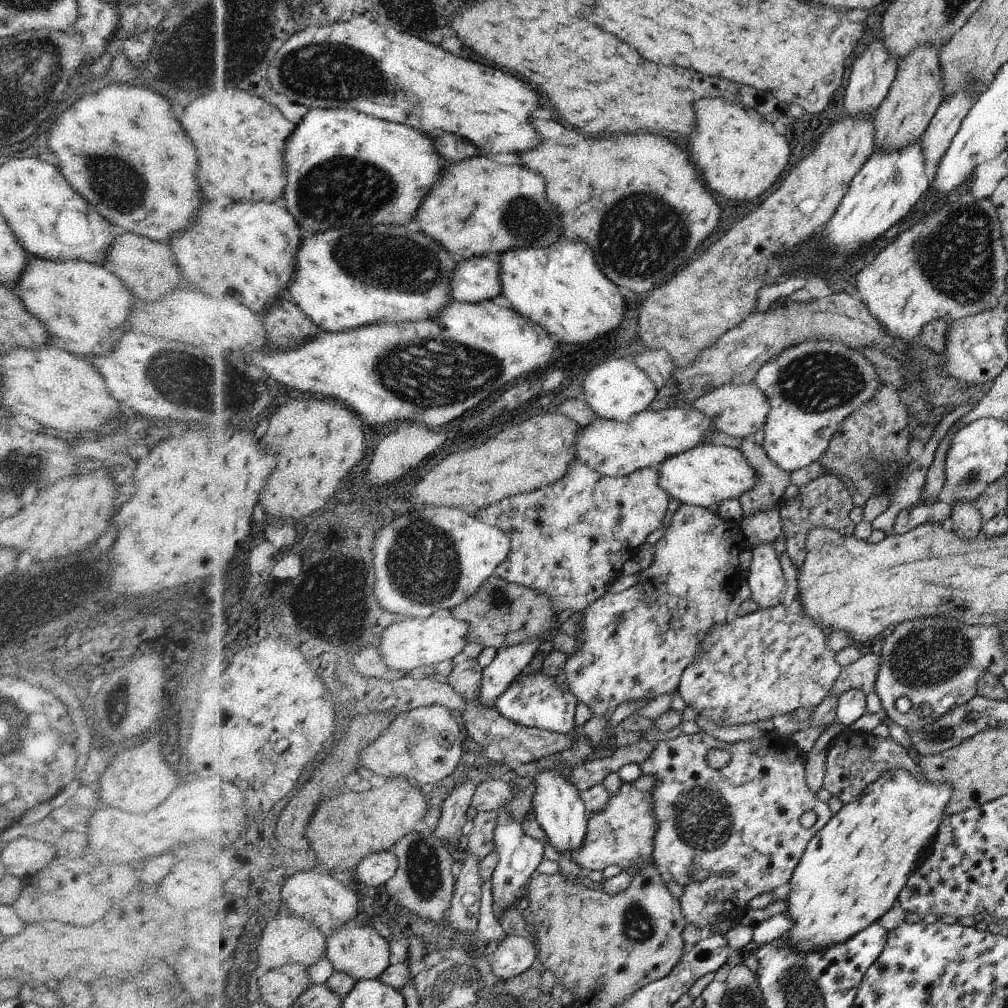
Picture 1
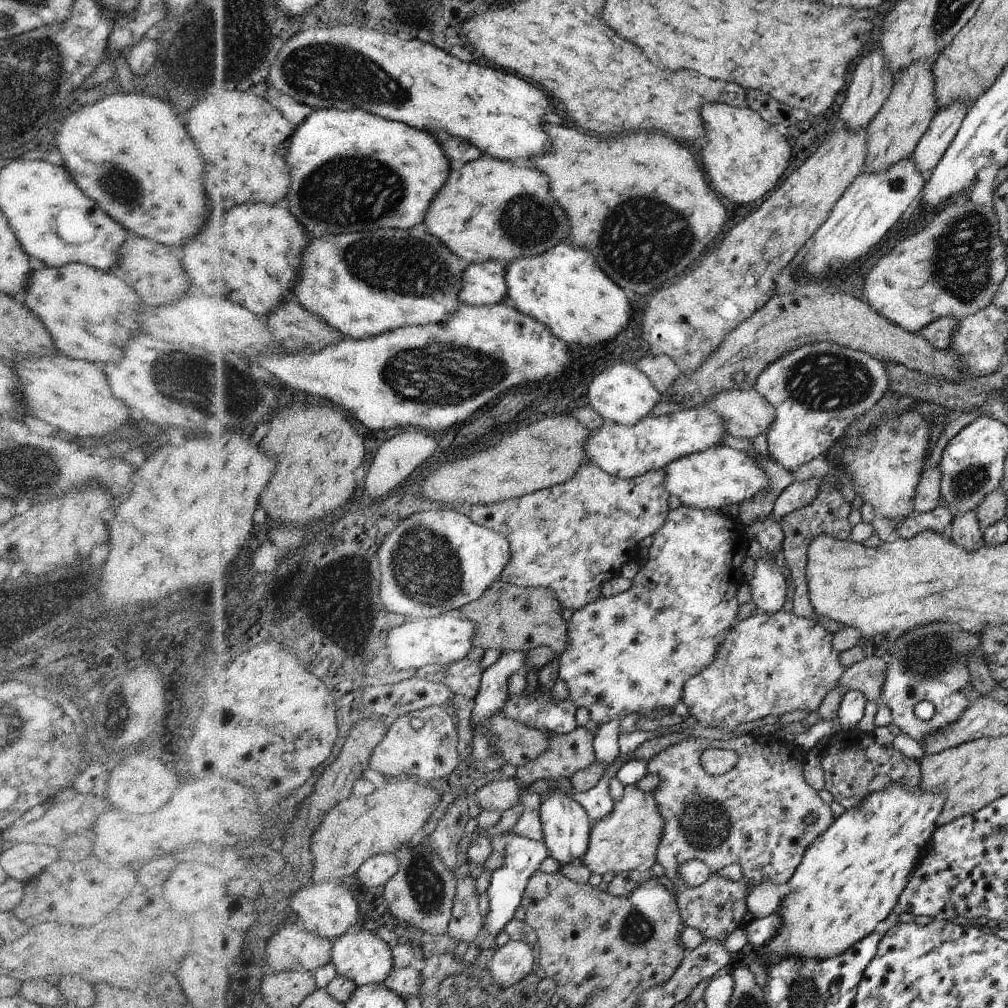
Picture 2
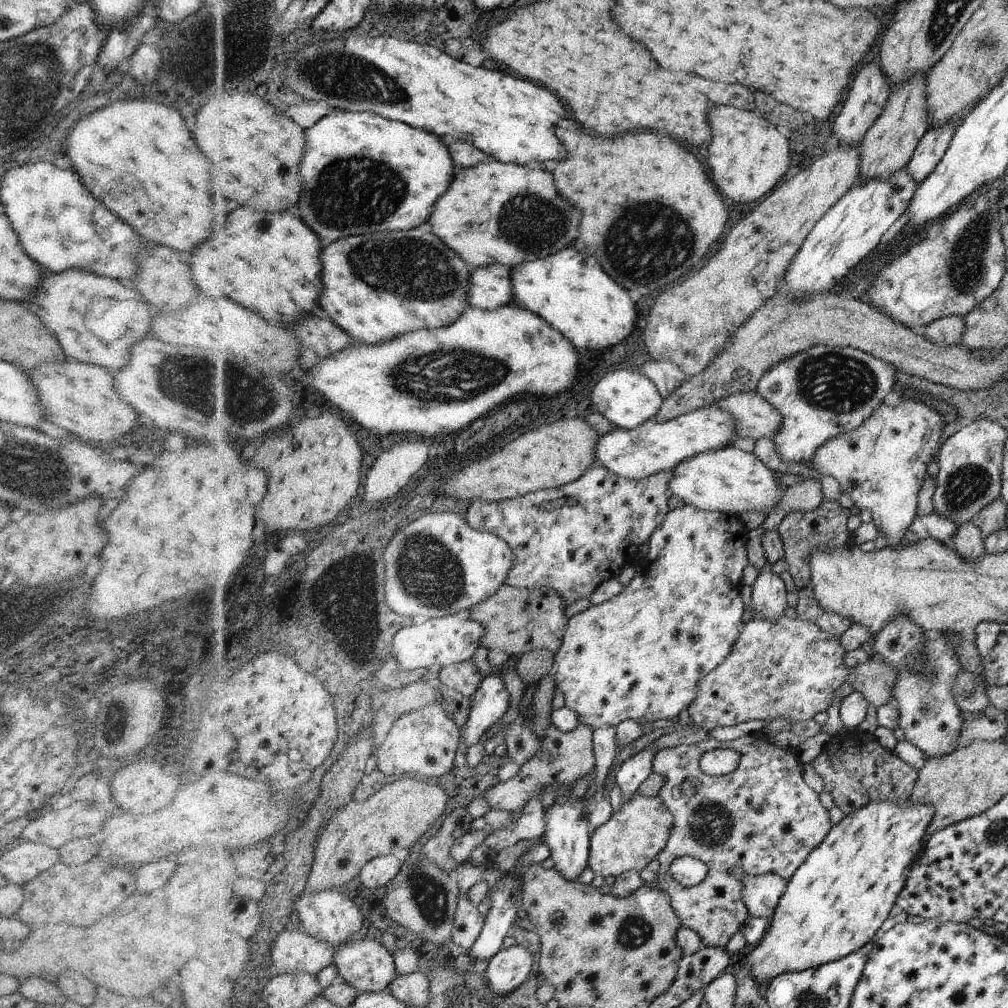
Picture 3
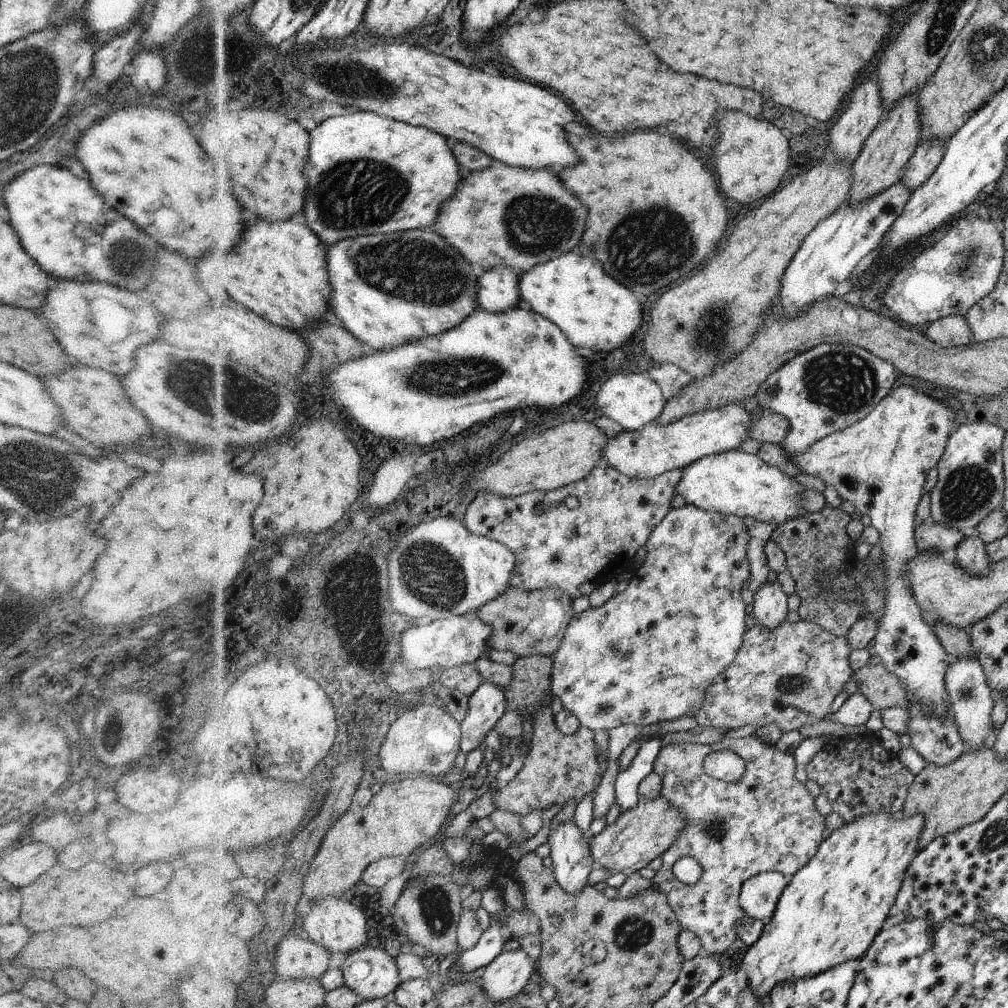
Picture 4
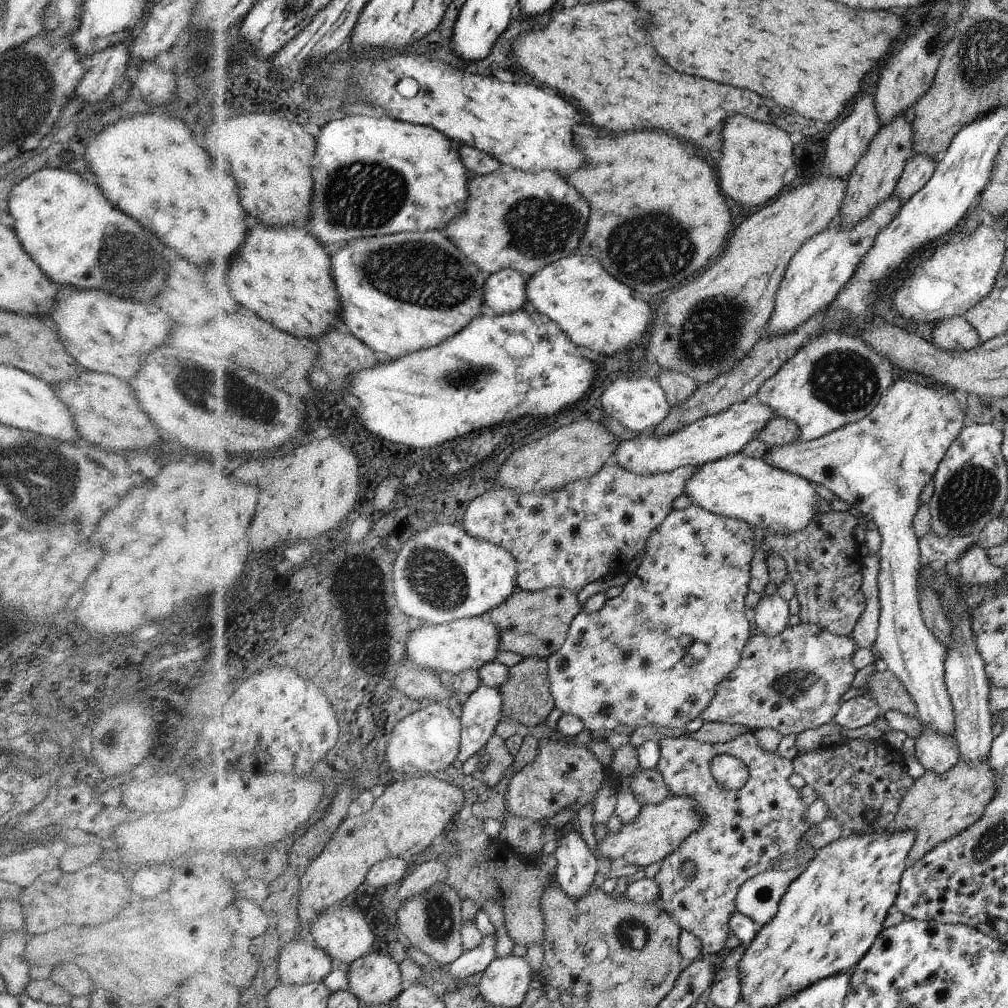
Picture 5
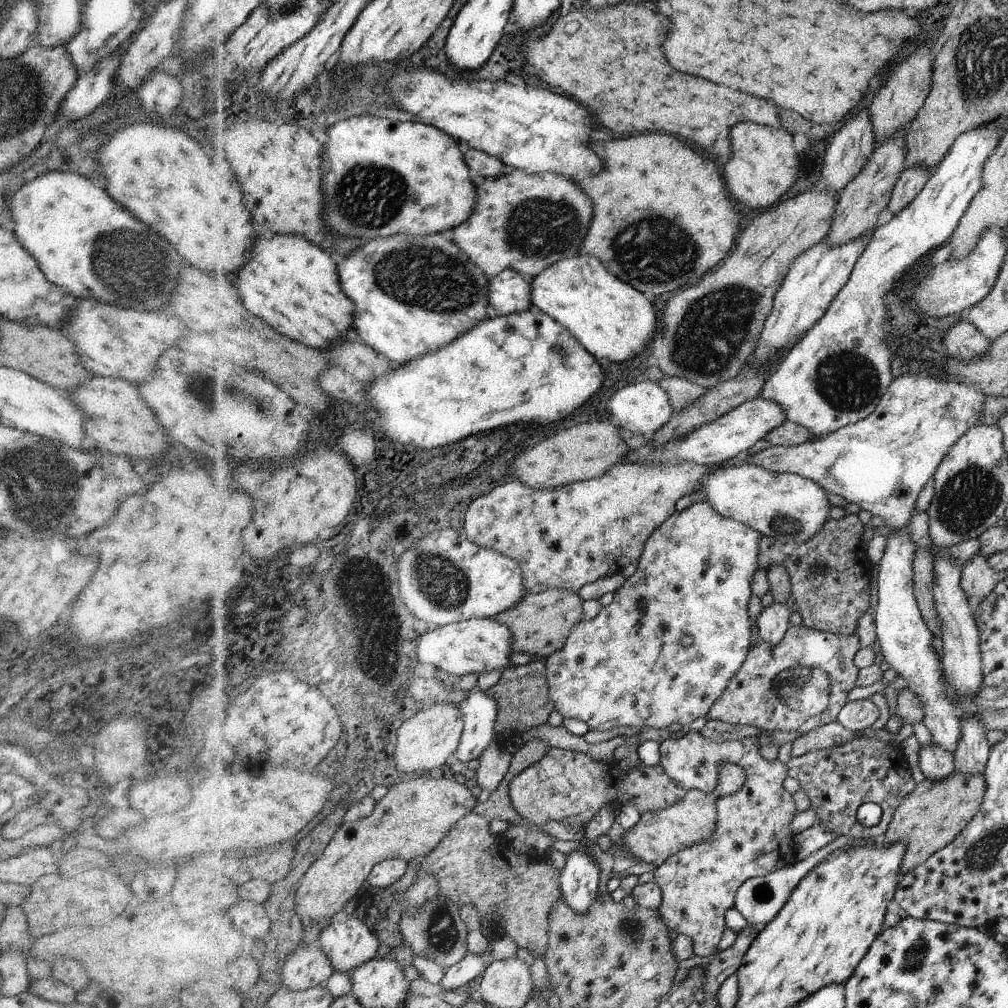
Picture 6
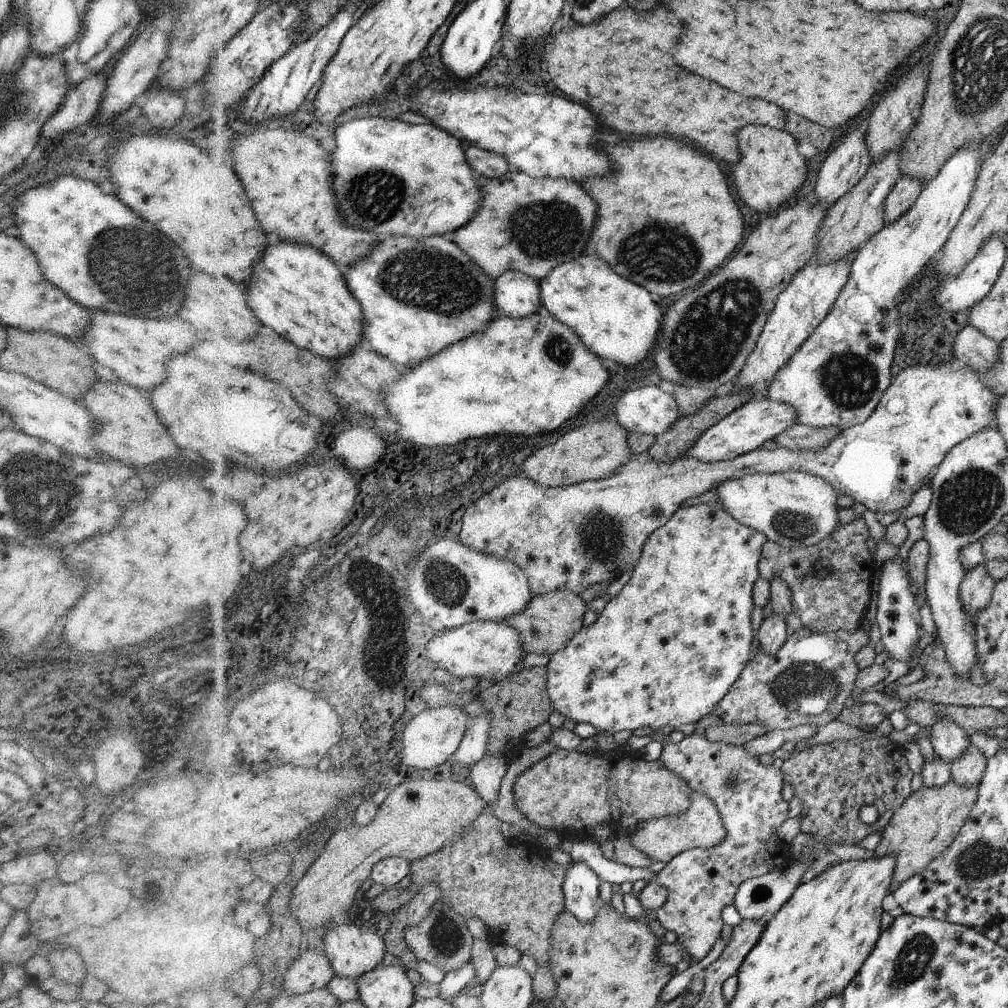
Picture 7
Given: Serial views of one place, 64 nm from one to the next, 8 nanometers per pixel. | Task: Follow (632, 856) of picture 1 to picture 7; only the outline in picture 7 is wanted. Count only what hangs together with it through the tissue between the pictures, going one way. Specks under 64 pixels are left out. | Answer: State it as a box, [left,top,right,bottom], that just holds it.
[629,791,729,862]

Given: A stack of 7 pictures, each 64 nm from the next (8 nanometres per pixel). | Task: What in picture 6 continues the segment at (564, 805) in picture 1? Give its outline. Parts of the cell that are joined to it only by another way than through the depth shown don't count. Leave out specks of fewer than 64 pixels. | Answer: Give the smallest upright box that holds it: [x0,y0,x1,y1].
[560,848,598,914]

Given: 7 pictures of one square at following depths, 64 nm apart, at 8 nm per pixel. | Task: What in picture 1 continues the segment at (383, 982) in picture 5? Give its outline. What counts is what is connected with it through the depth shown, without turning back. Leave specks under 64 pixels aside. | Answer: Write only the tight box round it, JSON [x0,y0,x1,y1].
[328,918,394,982]

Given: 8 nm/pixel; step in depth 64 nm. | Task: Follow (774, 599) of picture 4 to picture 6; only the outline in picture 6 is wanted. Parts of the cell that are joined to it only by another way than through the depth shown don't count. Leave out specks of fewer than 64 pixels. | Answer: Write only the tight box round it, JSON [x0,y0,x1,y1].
[756,602,790,646]

